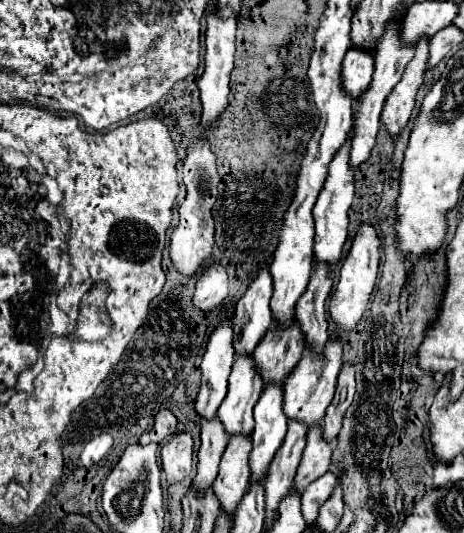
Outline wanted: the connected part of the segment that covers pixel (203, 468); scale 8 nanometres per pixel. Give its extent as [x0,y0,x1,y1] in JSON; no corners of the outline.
[195,419,227,491]

